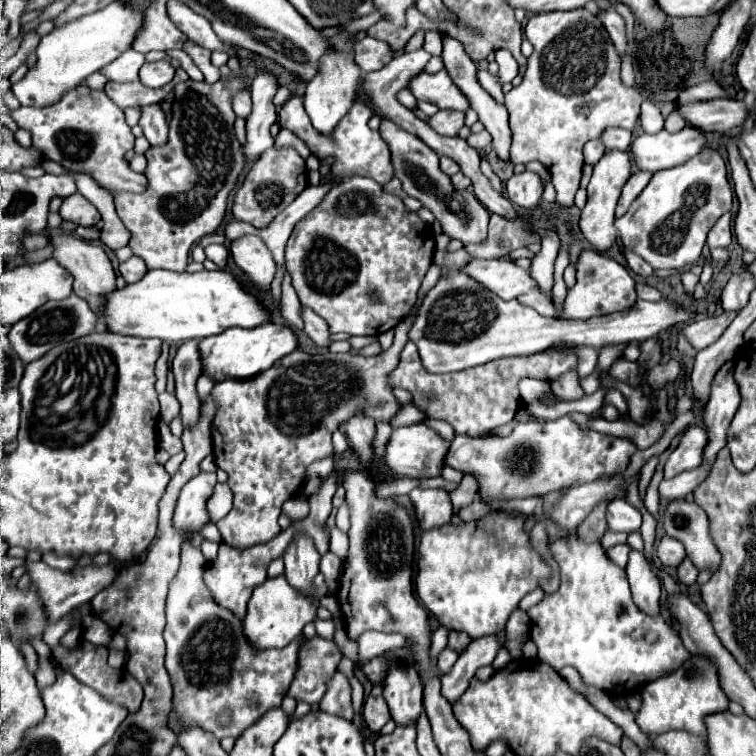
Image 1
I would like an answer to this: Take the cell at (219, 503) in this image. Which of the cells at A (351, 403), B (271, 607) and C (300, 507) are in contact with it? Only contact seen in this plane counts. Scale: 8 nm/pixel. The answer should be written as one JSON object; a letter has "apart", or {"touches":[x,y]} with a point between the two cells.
{"A":{"touches":[232,503]},"B":"apart","C":"apart"}

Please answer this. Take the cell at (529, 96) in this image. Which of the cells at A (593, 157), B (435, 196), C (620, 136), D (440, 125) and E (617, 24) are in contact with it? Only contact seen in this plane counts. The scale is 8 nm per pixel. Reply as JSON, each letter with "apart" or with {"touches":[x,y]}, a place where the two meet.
{"A":{"touches":[583,146]},"B":"apart","C":{"touches":[614,126]},"D":"apart","E":{"touches":[608,34]}}

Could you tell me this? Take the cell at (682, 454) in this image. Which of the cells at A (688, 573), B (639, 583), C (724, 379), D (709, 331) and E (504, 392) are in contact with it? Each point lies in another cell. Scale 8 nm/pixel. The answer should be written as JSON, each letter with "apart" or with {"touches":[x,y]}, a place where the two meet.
{"A":"apart","B":"apart","C":{"touches":[706,444]},"D":"apart","E":"apart"}

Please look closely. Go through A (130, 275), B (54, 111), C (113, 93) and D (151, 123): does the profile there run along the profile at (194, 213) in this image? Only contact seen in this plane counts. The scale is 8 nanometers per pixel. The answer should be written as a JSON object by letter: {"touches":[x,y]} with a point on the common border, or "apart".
{"A":{"touches":[142,260]},"B":{"touches":[135,192]},"C":{"touches":[179,82]},"D":{"touches":[166,139]}}

